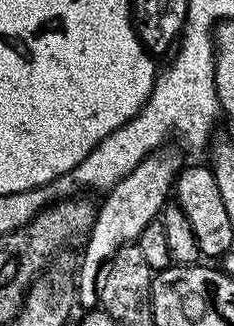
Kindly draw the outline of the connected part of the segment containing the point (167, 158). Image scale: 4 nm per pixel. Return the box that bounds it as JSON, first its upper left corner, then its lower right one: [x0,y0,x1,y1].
[75,145,183,309]

